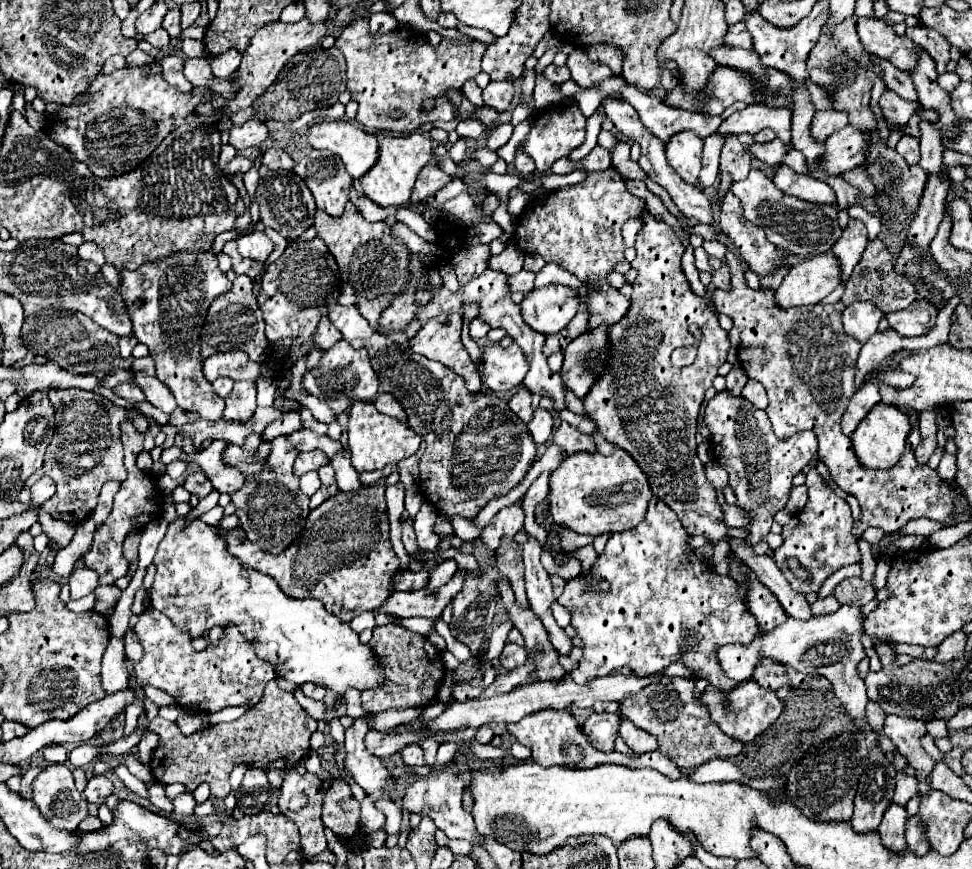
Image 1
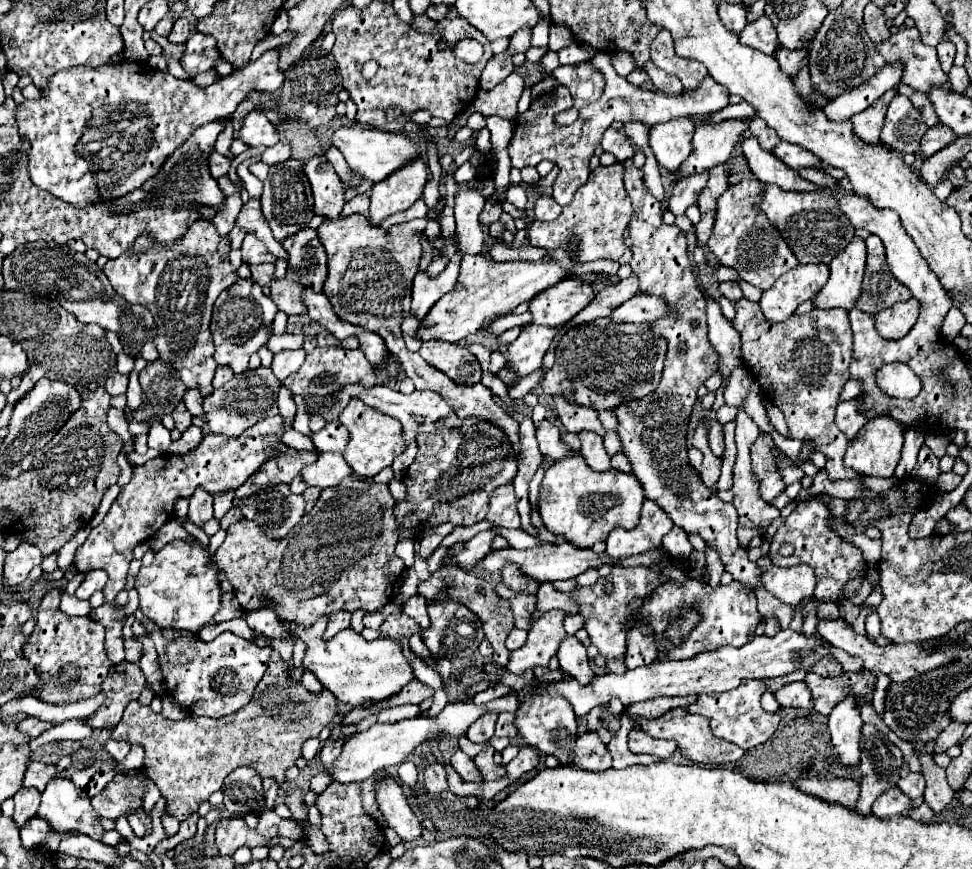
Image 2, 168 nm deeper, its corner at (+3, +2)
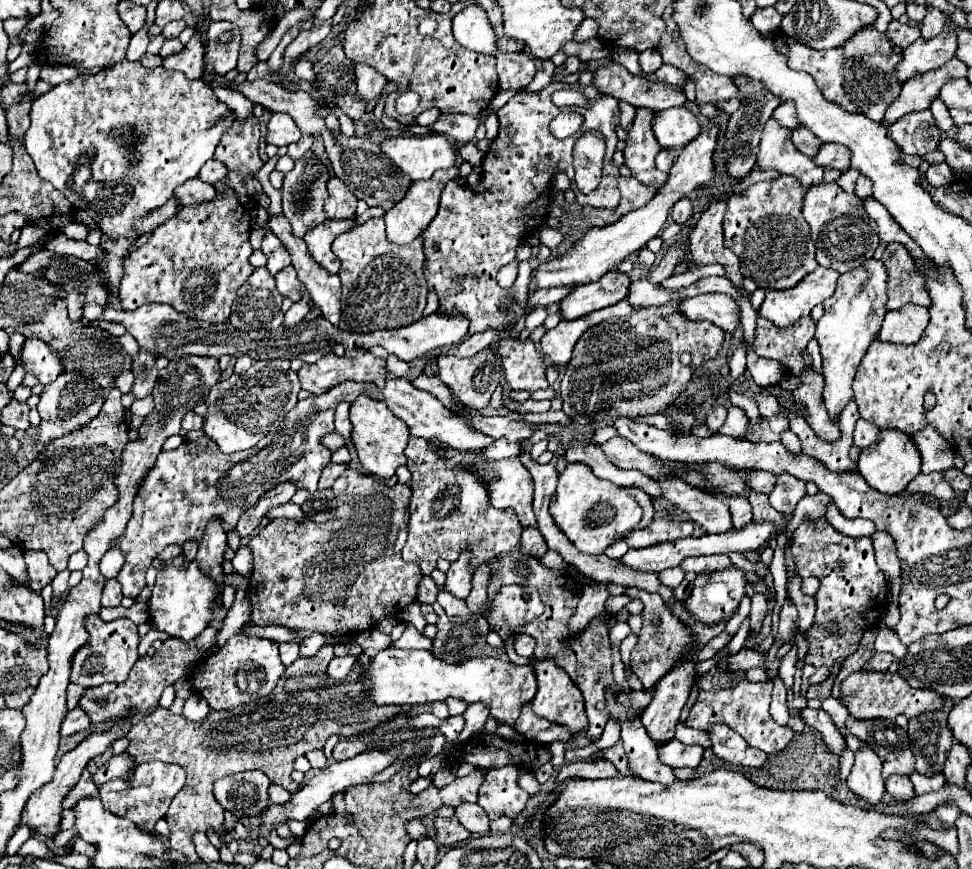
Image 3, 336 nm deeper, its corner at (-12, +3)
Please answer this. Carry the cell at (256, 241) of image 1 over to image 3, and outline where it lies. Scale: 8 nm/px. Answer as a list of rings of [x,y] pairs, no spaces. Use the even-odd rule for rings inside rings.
[[[271,231],[267,233],[267,237],[263,239],[261,251],[267,255],[267,271],[271,271],[273,275],[279,273],[281,269],[285,269],[287,265],[291,265],[291,257],[285,249],[285,245],[277,239],[277,235],[273,235]]]

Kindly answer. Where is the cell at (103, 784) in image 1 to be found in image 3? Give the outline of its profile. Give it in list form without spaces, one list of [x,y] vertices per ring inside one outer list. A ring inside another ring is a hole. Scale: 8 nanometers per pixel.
[[[151,761],[149,765],[139,765],[135,779],[131,783],[127,783],[123,779],[113,779],[113,781],[103,783],[101,785],[101,801],[109,813],[129,819],[145,833],[153,833],[155,823],[165,817],[173,797],[183,789],[183,785],[185,785],[185,773],[179,765]]]

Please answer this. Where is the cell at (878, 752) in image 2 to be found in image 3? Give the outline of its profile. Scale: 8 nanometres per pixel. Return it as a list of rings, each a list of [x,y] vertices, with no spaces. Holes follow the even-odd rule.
[[[849,717],[845,727],[881,757],[885,779],[895,773],[909,775],[915,771],[915,757],[909,747],[909,737],[895,721]]]

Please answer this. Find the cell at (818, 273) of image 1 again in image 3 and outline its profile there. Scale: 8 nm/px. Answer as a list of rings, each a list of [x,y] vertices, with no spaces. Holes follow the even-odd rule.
[[[817,267],[797,287],[787,291],[767,291],[763,305],[757,309],[761,317],[775,327],[789,327],[809,315],[817,303],[823,303],[835,293],[839,273],[827,267]]]

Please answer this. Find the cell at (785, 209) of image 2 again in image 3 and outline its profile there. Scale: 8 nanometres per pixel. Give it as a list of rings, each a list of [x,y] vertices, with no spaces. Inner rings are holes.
[[[835,183],[813,185],[807,191],[803,201],[803,217],[811,227],[811,235],[817,247],[817,263],[823,267],[833,267],[839,273],[863,265],[863,261],[873,257],[881,243],[877,223],[869,221],[863,201],[855,193],[845,193]]]

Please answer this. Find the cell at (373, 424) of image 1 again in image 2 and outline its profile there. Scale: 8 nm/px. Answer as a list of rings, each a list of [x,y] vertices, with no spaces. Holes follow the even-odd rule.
[[[352,398],[350,404],[344,408],[344,412],[340,414],[340,422],[346,426],[346,430],[350,432],[350,442],[346,446],[344,452],[344,460],[348,462],[348,466],[364,478],[372,478],[376,476],[382,468],[390,466],[392,460],[404,452],[406,444],[402,438],[402,424],[392,418],[386,416],[370,406],[366,406],[362,400]]]

